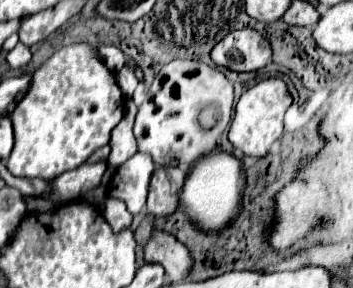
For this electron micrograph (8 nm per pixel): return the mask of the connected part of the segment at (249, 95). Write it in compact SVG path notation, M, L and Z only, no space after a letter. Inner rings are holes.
M269 78L261 80L253 88L249 88L235 106L235 118L229 128L229 142L235 150L239 150L243 156L255 156L263 158L271 144L281 136L283 132L283 114L291 106L291 94L283 80Z

